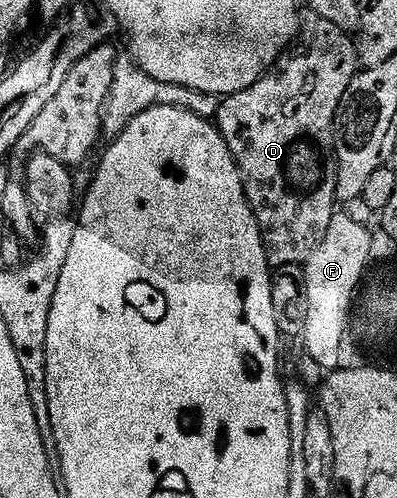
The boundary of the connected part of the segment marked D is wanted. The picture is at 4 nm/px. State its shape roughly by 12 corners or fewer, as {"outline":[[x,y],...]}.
{"outline":[[310,22],[220,102],[272,268],[337,211],[319,138],[355,45]]}

